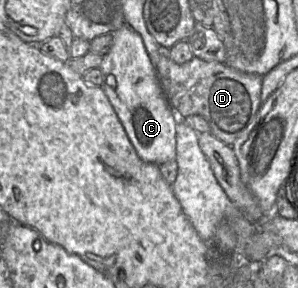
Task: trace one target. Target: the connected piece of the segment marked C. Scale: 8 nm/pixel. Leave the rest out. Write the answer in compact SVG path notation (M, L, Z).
M128 25L112 35L112 47L99 66L103 75L101 88L141 159L158 165L176 159L175 112L163 93L141 36Z

